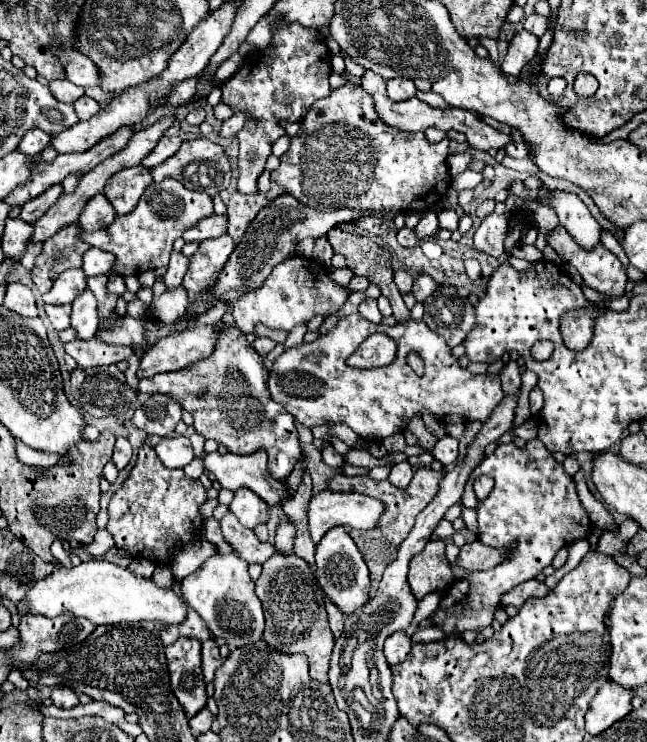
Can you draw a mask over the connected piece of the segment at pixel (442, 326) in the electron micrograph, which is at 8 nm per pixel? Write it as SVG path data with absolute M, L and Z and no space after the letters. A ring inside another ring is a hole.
M439 286L423 306L423 320L433 332L441 334L449 346L461 344L475 324L471 302L459 296L455 286Z

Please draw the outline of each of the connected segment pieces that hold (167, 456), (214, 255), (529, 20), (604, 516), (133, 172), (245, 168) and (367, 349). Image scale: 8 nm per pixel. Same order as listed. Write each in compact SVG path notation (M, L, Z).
M187 436L165 438L155 446L155 450L167 468L183 468L193 460L193 448Z
M223 234L221 238L209 238L199 244L199 250L189 258L189 270L183 280L191 302L217 282L217 274L225 266L233 248L235 242L229 234Z
M531 14L531 16L527 16L523 20L523 26L525 26L525 30L529 30L537 38L541 38L545 34L545 30L547 30L547 18L545 16L539 16L539 14Z
M577 472L573 480L575 480L575 486L577 486L577 494L581 498L581 506L585 506L585 510L587 510L587 514L591 518L591 524L597 526L597 528L601 528L601 530L605 530L607 526L611 526L613 518L611 518L609 510L603 504L599 504L597 498L589 492L589 488L585 484L585 478L583 478L583 472Z
M141 164L131 166L131 168L125 168L113 174L109 182L105 184L103 194L113 204L117 214L129 214L137 206L149 182L153 182L151 168L145 168Z
M301 24L281 26L273 46L261 50L261 54L249 54L241 68L221 84L221 102L231 106L233 112L247 112L257 122L247 122L239 138L239 182L241 194L257 192L257 178L263 172L265 160L271 154L271 146L285 134L285 122L299 122L309 112L313 102L325 98L331 92L331 54L325 44L325 36L319 30L305 30Z
M371 334L347 360L353 368L381 368L395 360L397 344L385 334Z

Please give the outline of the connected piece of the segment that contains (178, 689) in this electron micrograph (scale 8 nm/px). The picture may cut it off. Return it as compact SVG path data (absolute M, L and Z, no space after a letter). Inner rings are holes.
M179 638L165 648L171 688L183 706L187 718L207 704L205 682L201 674L201 642L195 638Z

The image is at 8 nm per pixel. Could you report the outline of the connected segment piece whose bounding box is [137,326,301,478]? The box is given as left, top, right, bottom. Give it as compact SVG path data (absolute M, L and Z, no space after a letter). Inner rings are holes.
M225 326L219 332L215 352L209 358L185 370L143 378L137 388L145 394L165 394L179 402L191 412L197 434L205 440L217 440L233 454L251 454L261 446L267 448L269 474L275 478L287 478L297 460L301 460L301 446L293 416L269 396L267 374L263 358L253 346L249 346L245 334L237 330L237 326ZM203 390L207 390L207 396L199 400L197 392Z

